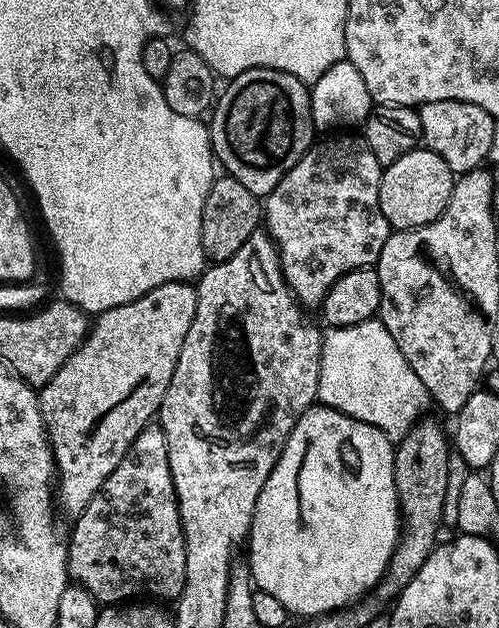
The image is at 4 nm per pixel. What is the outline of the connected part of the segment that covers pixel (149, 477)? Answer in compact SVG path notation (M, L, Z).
M158 423L148 424L141 430L141 434L137 434L137 438L131 443L125 454L125 458L121 458L121 462L117 462L117 470L113 470L113 474L109 474L109 478L105 478L101 490L97 490L97 494L89 502L89 506L85 506L85 510L79 516L74 517L73 524L75 524L75 529L69 532L67 545L67 575L74 583L89 590L89 594L93 594L96 604L119 606L124 602L134 601L136 598L154 598L159 602L164 602L163 600L174 602L179 599L187 577L187 543L183 537L183 523L179 517L179 503L173 486L173 474L169 470L169 442L165 442L165 434Z

